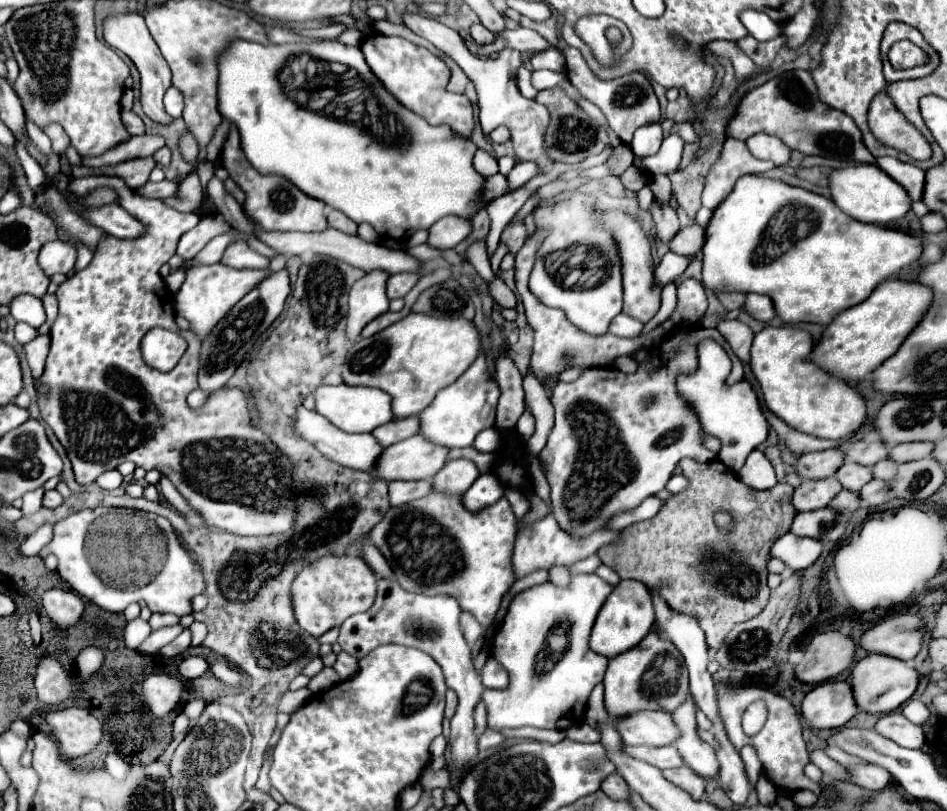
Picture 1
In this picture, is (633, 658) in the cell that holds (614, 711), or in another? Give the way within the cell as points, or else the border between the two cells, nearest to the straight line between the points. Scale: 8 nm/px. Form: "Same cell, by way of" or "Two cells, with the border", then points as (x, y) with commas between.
Same cell, by way of (615, 709)

